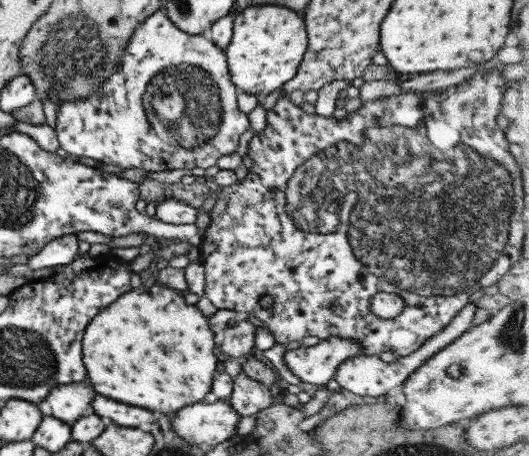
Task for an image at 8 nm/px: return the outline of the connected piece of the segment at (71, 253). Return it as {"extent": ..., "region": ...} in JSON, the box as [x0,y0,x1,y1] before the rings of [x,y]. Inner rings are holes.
{"extent":[26,234,78,271],"region":[[[65,234],[48,241],[35,255],[28,257],[26,266],[29,271],[42,267],[64,266],[73,261],[78,247],[76,235]]]}

